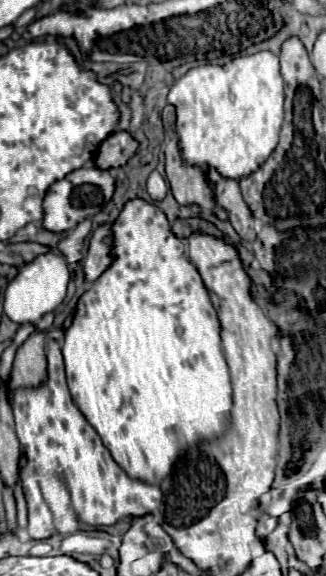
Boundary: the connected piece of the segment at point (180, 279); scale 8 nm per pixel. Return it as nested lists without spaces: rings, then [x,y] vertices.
[[[134,199],[124,205],[120,217],[112,225],[112,231],[114,231],[114,251],[112,253],[114,253],[116,261],[94,281],[94,287],[88,289],[80,297],[74,321],[66,329],[66,339],[64,339],[64,347],[62,347],[64,365],[66,365],[66,379],[68,379],[68,387],[70,387],[70,393],[72,393],[76,407],[84,413],[86,421],[98,431],[100,439],[110,449],[114,461],[130,477],[136,477],[144,483],[160,485],[160,481],[172,471],[172,465],[178,459],[178,455],[188,447],[188,439],[210,441],[210,439],[216,439],[222,435],[226,421],[228,421],[228,415],[230,415],[230,409],[234,407],[234,389],[230,387],[228,365],[226,365],[222,349],[220,349],[220,323],[218,323],[216,311],[212,309],[212,303],[208,301],[208,291],[204,289],[200,275],[196,273],[196,269],[192,269],[192,263],[188,261],[188,257],[184,257],[186,243],[172,235],[166,215],[154,203]]]

